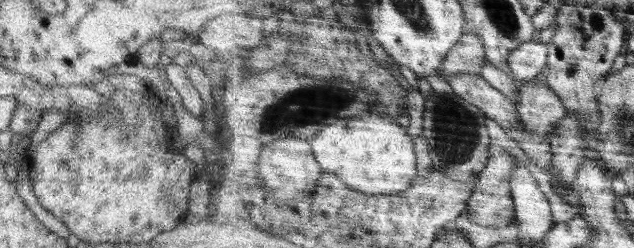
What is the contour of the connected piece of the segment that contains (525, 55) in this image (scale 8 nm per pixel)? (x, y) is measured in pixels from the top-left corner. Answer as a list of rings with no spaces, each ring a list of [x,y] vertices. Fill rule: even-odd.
[[[540,39],[522,45],[510,56],[508,65],[523,83],[534,80],[549,66],[549,47]]]

